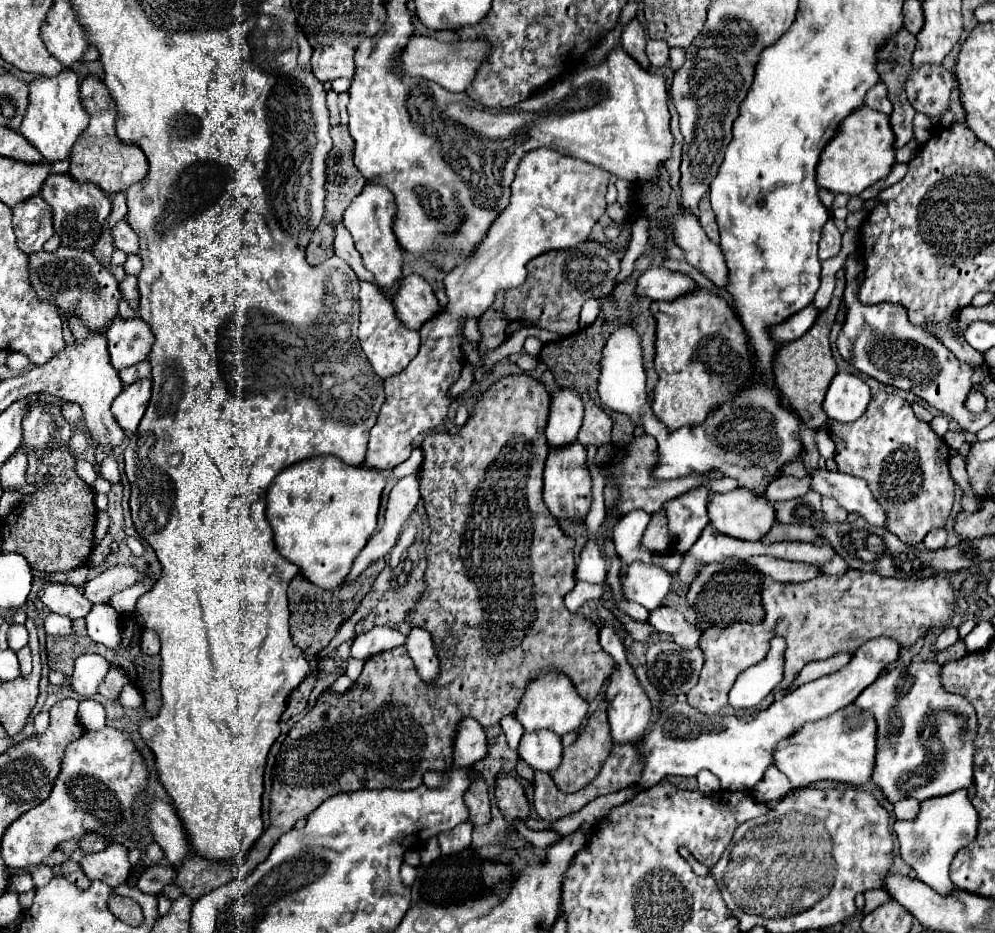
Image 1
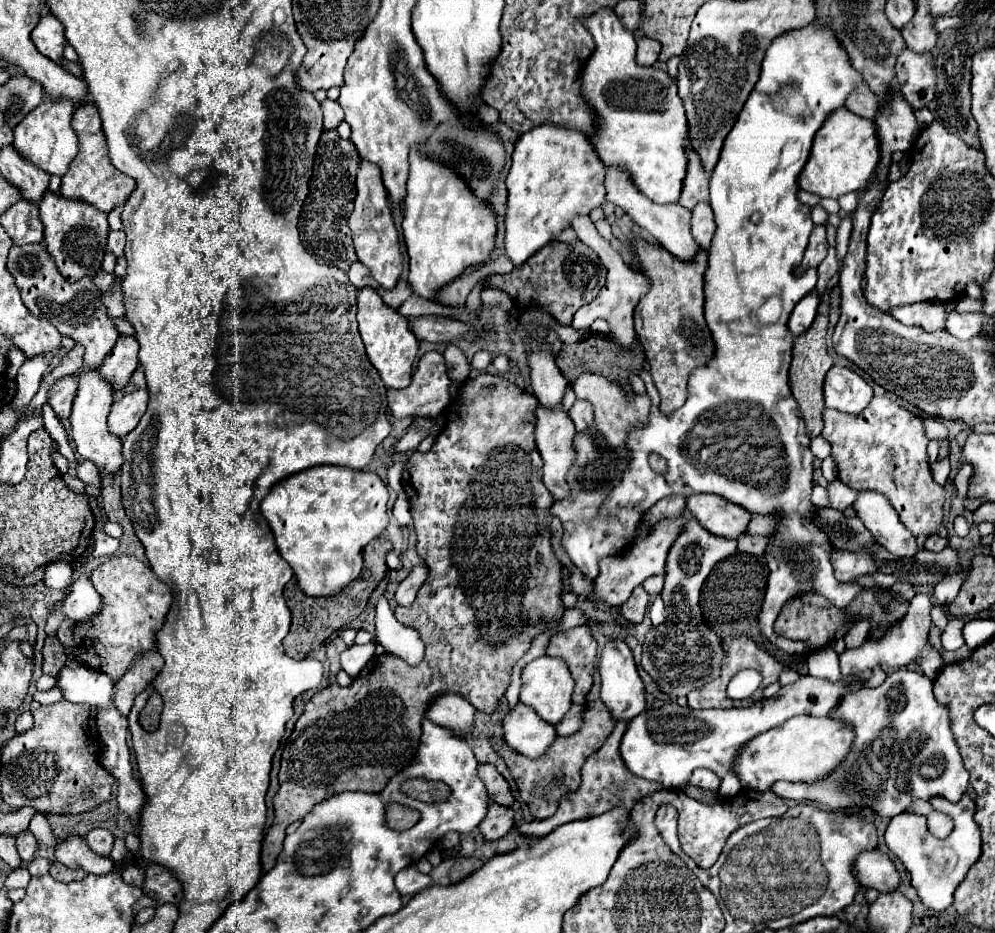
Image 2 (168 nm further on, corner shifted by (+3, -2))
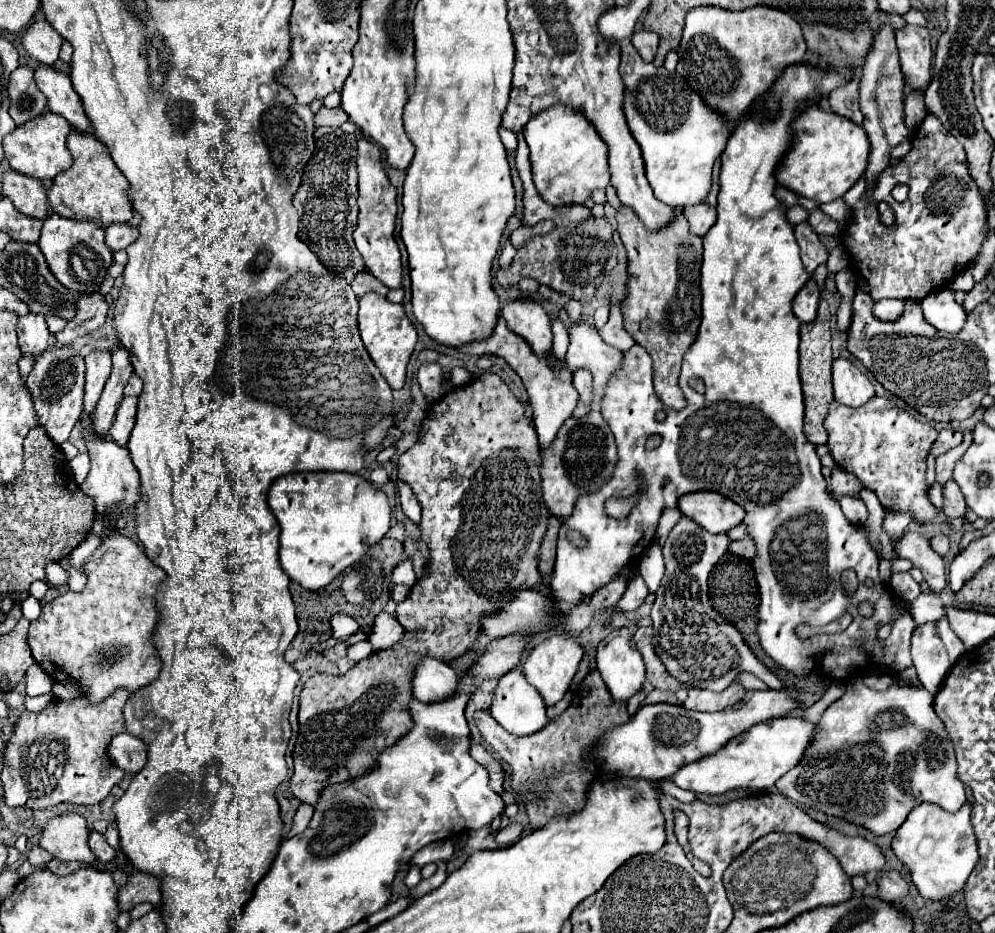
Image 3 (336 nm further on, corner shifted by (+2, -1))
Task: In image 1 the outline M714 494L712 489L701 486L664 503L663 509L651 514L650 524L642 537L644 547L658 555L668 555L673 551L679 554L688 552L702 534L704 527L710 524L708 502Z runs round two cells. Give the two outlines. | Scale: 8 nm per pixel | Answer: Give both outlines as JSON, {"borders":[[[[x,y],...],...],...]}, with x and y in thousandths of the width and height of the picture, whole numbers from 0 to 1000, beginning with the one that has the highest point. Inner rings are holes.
{"borders":[[[[705,521],[667,539],[671,567],[678,577],[678,592],[691,592],[708,565],[714,562],[712,538],[718,529],[716,524]]],[[[667,544],[654,551],[654,558],[647,569],[645,582],[649,588],[661,595],[671,595],[677,591],[678,577],[671,567],[671,556]]]]}

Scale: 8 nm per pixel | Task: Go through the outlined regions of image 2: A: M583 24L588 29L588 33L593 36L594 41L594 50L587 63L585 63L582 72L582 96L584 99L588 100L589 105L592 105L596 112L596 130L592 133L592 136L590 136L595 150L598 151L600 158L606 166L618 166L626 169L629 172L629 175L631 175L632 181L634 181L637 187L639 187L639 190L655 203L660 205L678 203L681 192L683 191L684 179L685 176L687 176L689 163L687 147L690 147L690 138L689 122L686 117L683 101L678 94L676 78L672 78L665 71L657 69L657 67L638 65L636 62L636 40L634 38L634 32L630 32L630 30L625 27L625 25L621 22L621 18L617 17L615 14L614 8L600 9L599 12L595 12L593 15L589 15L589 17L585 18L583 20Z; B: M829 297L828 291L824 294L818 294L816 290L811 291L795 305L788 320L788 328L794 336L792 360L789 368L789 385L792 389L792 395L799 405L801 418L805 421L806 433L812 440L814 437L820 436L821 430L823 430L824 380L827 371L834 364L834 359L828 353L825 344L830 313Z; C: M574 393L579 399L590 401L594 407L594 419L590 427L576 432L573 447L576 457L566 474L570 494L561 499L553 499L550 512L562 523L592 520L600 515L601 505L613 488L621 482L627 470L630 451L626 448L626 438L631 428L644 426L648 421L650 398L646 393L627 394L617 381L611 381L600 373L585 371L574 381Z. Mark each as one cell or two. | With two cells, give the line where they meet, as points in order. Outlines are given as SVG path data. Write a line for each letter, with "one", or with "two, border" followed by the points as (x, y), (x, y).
A: one
B: two, border (820, 294), (812, 322), (802, 332), (794, 336)
C: one

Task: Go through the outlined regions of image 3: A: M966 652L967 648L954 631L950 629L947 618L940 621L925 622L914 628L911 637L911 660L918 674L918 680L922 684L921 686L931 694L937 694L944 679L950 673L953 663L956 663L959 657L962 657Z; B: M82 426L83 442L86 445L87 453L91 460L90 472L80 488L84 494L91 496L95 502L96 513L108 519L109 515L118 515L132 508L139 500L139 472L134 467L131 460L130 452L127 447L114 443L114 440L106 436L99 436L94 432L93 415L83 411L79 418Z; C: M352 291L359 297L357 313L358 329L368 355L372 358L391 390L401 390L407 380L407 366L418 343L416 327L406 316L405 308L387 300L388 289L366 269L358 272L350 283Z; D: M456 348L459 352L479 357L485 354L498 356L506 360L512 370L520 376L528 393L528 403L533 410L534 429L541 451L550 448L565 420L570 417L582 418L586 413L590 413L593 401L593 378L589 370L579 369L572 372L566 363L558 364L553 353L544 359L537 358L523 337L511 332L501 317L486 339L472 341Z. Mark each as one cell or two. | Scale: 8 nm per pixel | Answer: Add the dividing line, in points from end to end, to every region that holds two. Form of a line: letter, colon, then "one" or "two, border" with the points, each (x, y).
A: two, border (938, 621), (936, 631), (947, 652), (947, 657), (952, 663)
B: one
C: two, border (359, 297), (370, 290), (376, 291), (385, 297)
D: two, border (573, 372), (572, 384), (578, 395), (572, 413), (573, 416)

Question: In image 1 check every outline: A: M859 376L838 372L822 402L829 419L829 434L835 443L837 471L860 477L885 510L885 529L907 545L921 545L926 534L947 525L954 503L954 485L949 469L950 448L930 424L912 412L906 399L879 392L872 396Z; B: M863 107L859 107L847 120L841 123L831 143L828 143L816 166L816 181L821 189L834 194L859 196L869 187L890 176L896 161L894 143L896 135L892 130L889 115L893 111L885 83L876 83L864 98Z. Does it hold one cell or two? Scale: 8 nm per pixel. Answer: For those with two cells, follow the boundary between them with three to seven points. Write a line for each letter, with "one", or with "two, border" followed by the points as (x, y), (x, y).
A: two, border (873, 396), (865, 410), (854, 420), (850, 422), (829, 420)
B: two, border (865, 103), (867, 106), (888, 115)

